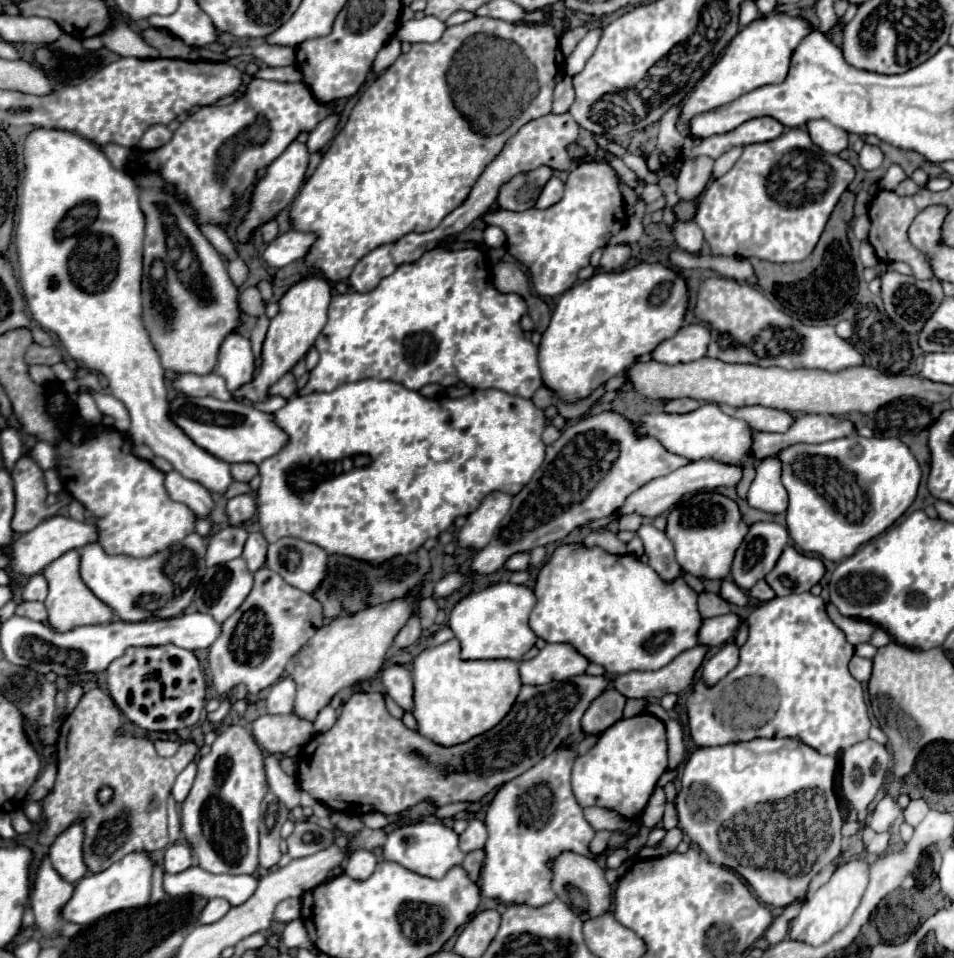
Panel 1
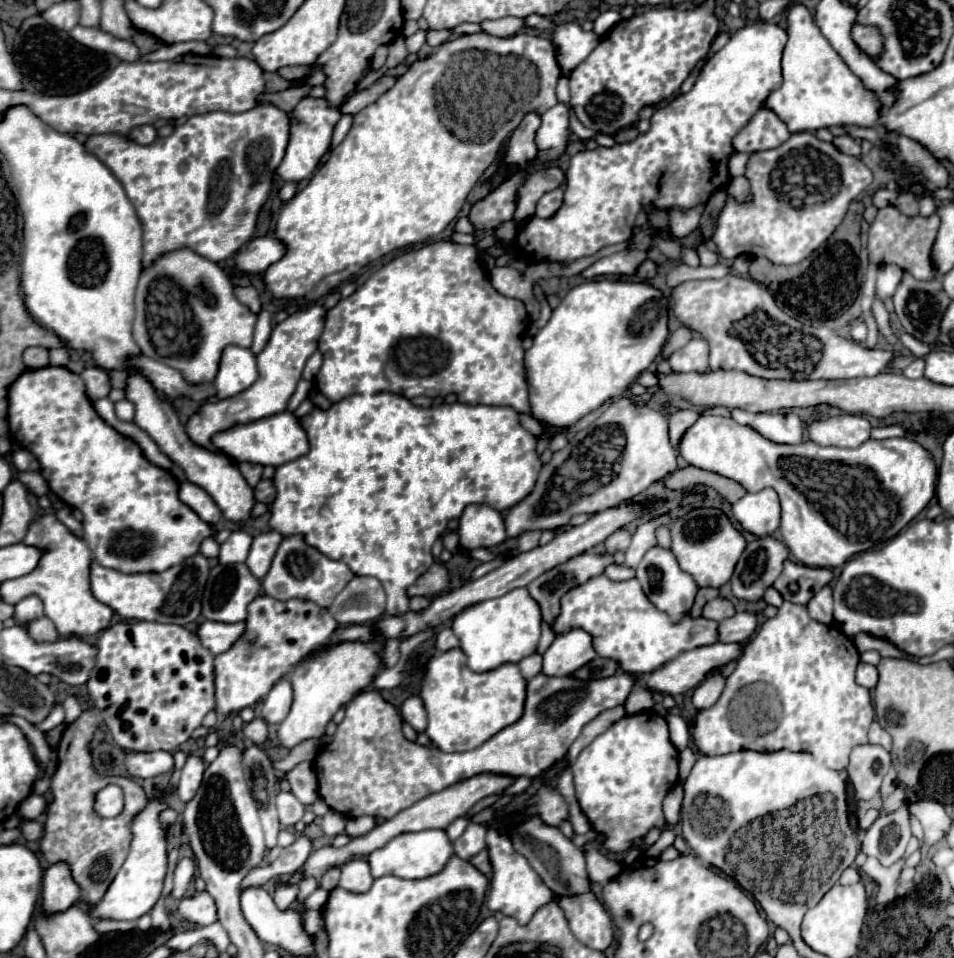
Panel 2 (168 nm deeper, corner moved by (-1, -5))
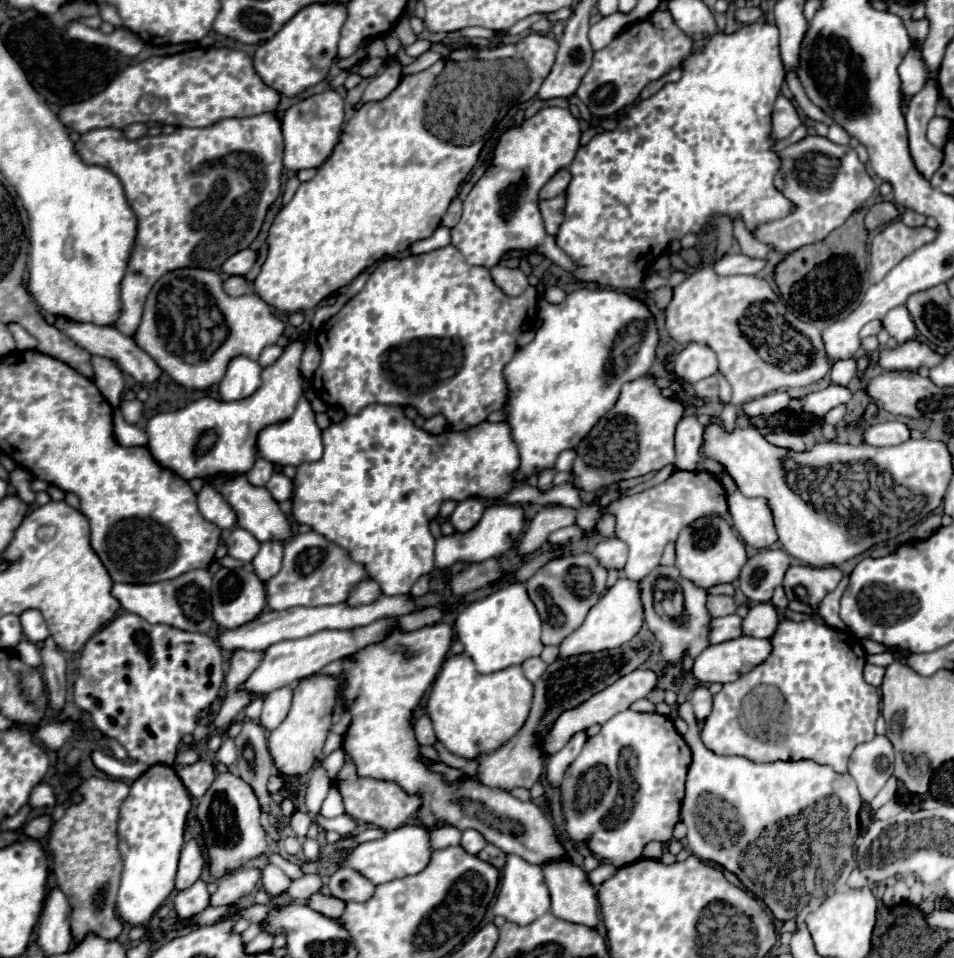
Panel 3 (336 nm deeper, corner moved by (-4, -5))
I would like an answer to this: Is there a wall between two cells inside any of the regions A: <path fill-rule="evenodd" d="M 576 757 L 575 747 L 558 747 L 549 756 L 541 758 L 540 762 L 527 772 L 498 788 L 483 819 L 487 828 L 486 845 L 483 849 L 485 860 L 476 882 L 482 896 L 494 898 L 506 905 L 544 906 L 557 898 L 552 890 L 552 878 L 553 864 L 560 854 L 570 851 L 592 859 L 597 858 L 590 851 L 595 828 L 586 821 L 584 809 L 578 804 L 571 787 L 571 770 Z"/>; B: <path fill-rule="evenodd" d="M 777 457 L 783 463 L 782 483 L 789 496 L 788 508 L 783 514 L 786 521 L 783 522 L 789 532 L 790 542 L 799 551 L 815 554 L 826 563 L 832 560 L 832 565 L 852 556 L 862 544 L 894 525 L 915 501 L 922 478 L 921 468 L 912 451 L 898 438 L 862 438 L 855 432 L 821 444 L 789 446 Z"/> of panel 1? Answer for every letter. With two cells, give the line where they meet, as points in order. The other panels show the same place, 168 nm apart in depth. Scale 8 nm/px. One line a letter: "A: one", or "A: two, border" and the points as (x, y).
A: one
B: one

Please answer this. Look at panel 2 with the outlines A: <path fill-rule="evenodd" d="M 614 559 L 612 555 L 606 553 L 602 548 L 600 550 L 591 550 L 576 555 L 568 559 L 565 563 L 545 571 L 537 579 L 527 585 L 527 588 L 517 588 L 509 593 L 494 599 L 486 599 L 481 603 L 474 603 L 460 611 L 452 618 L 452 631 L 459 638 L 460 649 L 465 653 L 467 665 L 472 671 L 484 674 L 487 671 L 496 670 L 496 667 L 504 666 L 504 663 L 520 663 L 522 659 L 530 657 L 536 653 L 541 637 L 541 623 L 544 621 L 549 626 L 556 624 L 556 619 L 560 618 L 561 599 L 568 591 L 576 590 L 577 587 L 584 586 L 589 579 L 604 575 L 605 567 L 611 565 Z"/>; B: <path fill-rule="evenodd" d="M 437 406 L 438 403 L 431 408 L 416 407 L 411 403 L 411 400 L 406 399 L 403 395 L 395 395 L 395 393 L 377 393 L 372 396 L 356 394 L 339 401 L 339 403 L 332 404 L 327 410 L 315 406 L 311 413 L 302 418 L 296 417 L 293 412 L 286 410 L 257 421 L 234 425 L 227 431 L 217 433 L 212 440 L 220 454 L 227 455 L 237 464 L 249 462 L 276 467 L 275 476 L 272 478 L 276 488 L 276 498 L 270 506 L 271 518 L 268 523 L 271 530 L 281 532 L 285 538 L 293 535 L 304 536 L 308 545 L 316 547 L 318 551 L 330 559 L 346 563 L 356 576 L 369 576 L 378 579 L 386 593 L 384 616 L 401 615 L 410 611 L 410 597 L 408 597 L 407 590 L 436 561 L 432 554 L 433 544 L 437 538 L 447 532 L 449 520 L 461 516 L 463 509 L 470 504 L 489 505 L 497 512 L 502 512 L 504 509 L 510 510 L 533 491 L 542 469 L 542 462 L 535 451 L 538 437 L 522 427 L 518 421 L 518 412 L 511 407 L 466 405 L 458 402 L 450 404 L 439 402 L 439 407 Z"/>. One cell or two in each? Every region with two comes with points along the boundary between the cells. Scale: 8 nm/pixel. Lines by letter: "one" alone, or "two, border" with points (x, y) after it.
A: two, border (526, 588), (528, 594), (540, 610), (542, 620)
B: two, border (301, 418), (300, 422), (308, 439), (308, 451), (276, 467)

